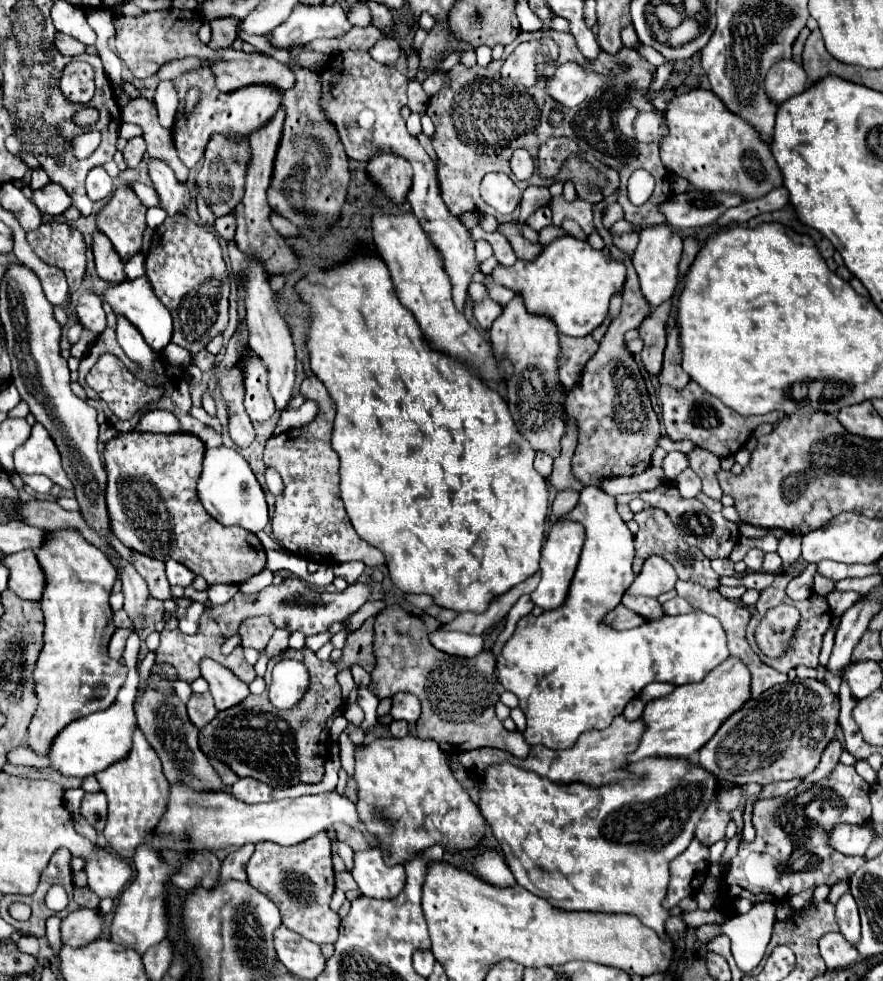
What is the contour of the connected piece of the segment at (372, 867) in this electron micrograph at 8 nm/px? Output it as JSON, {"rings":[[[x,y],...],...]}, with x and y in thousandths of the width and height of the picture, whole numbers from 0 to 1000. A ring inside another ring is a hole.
{"rings":[[[413,865],[402,867],[400,872],[400,896],[416,914],[425,916],[445,916],[459,902],[456,882],[438,882],[434,876],[434,865]]]}

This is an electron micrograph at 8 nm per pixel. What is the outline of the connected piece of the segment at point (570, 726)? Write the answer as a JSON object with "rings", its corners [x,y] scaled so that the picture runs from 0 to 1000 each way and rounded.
{"rings":[[[674,494],[660,496],[651,519],[635,526],[632,532],[640,530],[656,531],[663,537],[663,558],[647,594],[647,604],[640,617],[629,623],[613,625],[610,629],[601,625],[590,629],[581,649],[572,655],[563,674],[563,690],[567,698],[588,710],[588,721],[597,731],[597,743],[592,747],[595,755],[599,759],[617,759],[622,764],[642,764],[658,747],[667,743],[685,743],[730,698],[740,694],[764,698],[787,696],[826,670],[817,635],[807,627],[794,623],[767,629],[753,627],[746,633],[733,633],[715,643],[692,643],[690,639],[683,639],[681,629],[696,619],[699,611],[706,609],[706,598],[710,598],[706,594],[715,594],[719,590],[719,584],[715,582],[717,545],[701,527],[696,509]]]}

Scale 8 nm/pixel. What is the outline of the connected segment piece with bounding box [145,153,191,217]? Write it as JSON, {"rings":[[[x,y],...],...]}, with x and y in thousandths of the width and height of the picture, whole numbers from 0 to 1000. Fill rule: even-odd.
{"rings":[[[164,156],[164,162],[169,166],[171,187],[176,195],[180,197],[180,211],[187,213],[191,221],[212,219],[214,209],[216,209],[214,191],[205,187],[185,164],[173,164],[166,156]]]}

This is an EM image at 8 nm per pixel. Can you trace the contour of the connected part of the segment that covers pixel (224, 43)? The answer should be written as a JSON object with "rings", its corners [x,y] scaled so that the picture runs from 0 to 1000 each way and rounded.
{"rings":[[[243,19],[239,21],[239,30],[241,30],[241,38],[237,48],[239,50],[255,50],[262,48],[262,44],[268,40],[268,19]]]}

